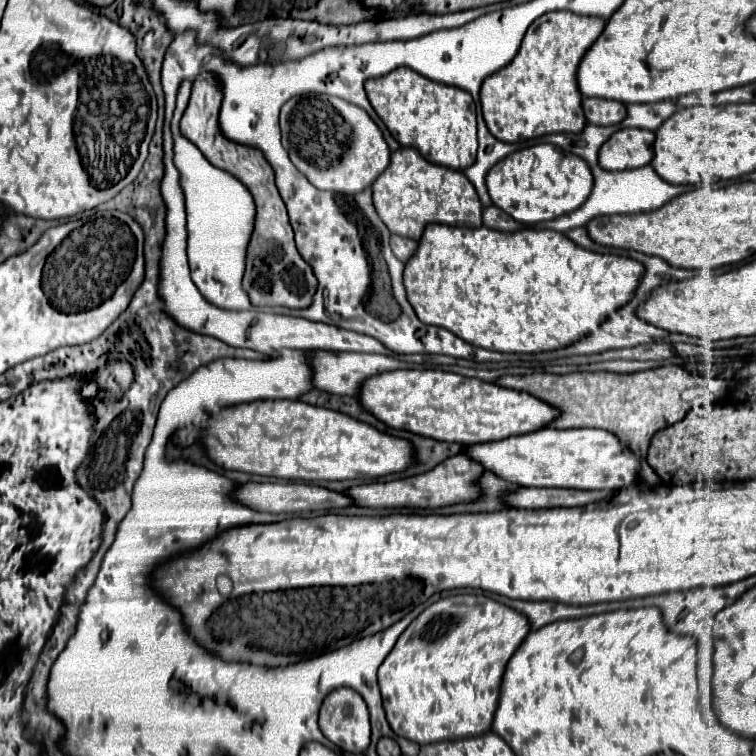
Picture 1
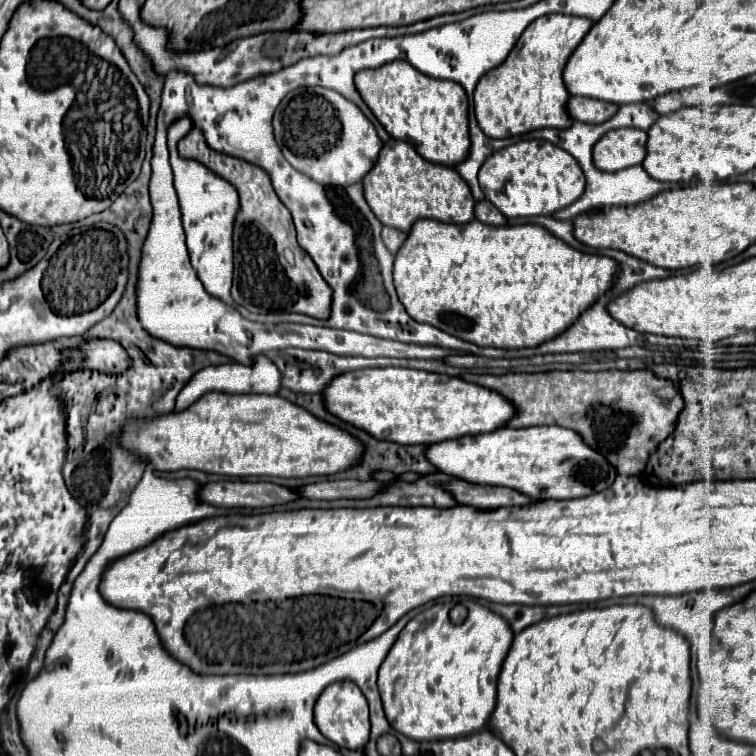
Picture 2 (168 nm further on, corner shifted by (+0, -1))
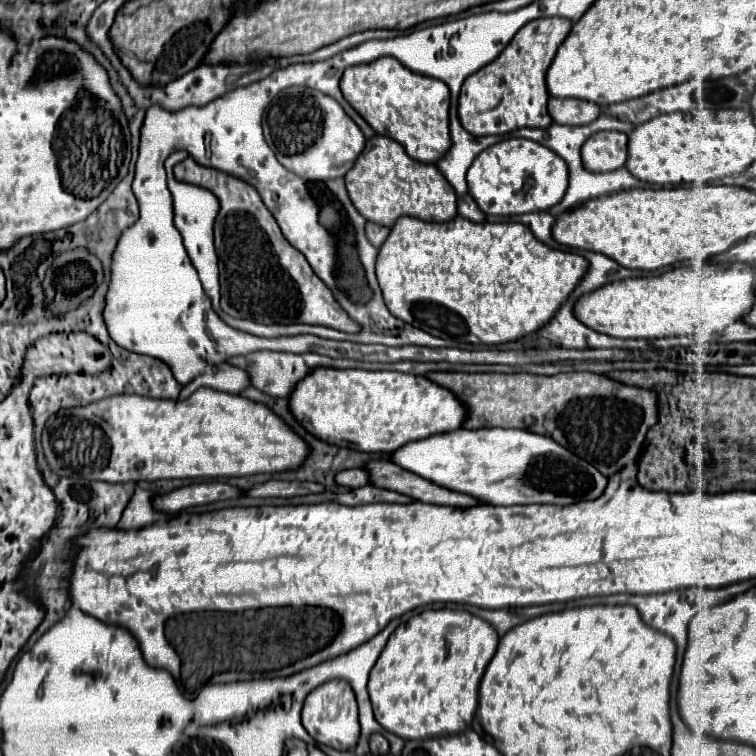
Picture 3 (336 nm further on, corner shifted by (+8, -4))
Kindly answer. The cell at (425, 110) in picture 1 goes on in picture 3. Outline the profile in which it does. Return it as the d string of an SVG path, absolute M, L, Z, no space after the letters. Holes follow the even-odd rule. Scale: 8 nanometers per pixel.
M383 56L371 64L347 68L341 78L341 92L377 134L397 140L411 158L425 164L435 164L449 152L451 98L445 82L415 74L399 60Z

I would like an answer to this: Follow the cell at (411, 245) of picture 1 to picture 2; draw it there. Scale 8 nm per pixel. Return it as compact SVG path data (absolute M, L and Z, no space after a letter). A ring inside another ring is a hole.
M383 227L383 243L385 247L391 251L391 253L397 253L399 247L403 245L403 241L407 239L407 233L399 231L399 229L393 229L393 227Z

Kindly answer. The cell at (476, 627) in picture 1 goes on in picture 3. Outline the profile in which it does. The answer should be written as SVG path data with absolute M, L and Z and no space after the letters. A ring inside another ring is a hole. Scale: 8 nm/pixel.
M423 610L411 620L397 626L389 636L385 650L369 676L369 696L375 712L375 720L391 734L403 740L423 740L447 734L465 732L479 704L479 684L487 664L495 656L499 636L493 626L479 616L471 616L465 610Z

